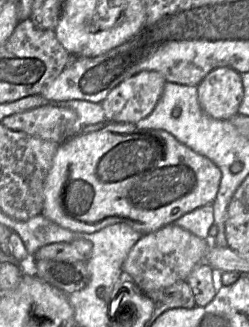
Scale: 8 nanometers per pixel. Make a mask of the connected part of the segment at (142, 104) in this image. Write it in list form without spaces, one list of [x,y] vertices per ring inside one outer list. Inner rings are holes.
[[[142,71],[121,82],[101,102],[110,123],[133,123],[146,118],[159,102],[166,80],[157,71]]]

